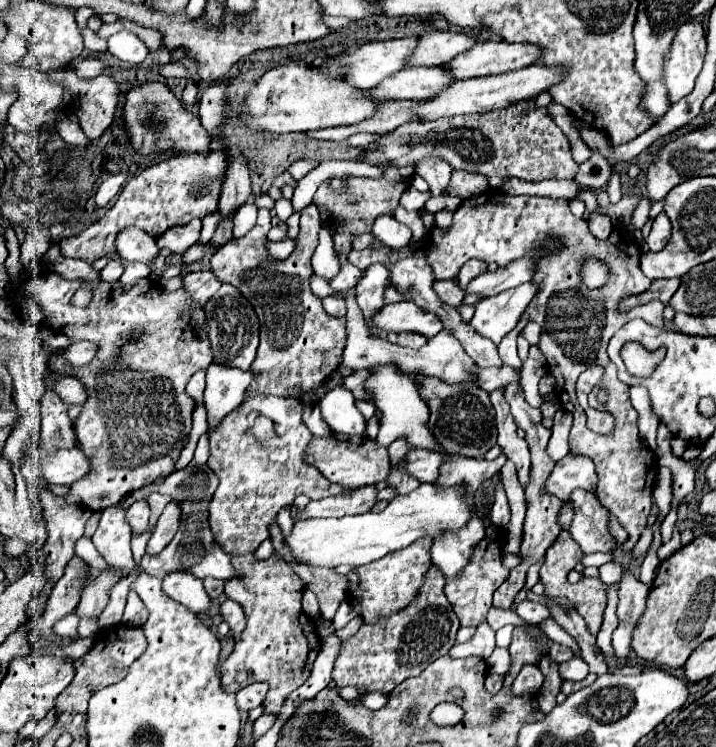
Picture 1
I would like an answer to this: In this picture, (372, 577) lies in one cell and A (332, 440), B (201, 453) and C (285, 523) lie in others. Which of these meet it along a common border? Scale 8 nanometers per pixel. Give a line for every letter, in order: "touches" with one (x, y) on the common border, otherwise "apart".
A: apart
B: apart
C: apart

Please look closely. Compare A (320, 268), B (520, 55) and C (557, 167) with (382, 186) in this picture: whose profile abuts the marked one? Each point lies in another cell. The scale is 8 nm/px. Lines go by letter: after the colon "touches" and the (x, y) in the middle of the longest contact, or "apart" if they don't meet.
A: touches (335, 253)
B: apart
C: touches (397, 166)

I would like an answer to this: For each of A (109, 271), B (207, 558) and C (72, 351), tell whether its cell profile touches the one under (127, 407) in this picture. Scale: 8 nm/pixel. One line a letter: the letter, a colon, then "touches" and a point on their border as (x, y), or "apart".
A: touches (108, 282)
B: touches (166, 477)
C: touches (89, 362)

